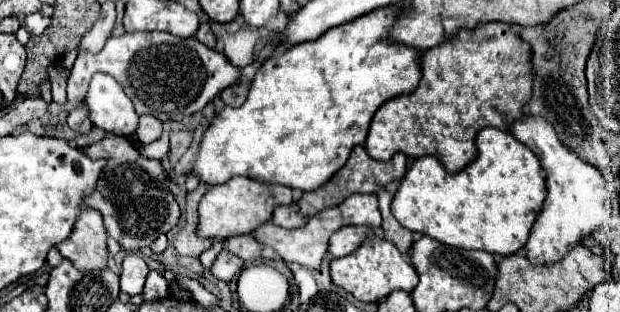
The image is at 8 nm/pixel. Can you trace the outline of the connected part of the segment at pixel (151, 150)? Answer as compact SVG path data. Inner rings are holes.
M164 134L160 140L142 146L140 152L142 152L144 156L148 156L148 158L158 158L158 160L162 160L162 158L168 154L168 148L170 148L170 144L168 144L168 134Z

